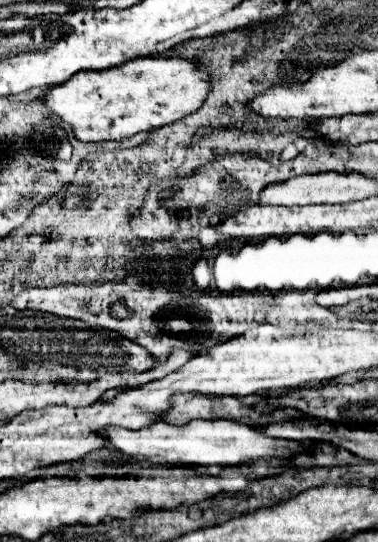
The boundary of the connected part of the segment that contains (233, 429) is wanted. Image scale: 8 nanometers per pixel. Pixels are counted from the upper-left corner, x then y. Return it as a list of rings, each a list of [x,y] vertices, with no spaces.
[[[192,420],[184,426],[166,424],[166,422],[154,422],[140,430],[128,430],[120,426],[110,426],[108,444],[114,446],[118,452],[136,458],[140,462],[150,462],[152,458],[160,458],[168,464],[218,464],[218,466],[232,466],[232,464],[246,464],[256,458],[270,458],[274,454],[278,456],[290,456],[296,450],[308,450],[310,444],[300,444],[294,440],[284,438],[270,438],[264,434],[254,432],[248,424],[238,424],[230,420]]]

